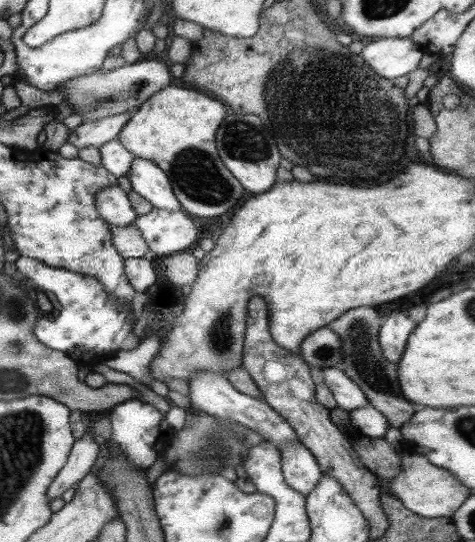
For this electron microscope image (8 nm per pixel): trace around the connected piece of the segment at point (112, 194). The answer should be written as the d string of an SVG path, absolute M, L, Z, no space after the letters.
M118 186L98 191L94 197L94 207L102 221L116 227L132 224L137 216L130 205L128 196Z

